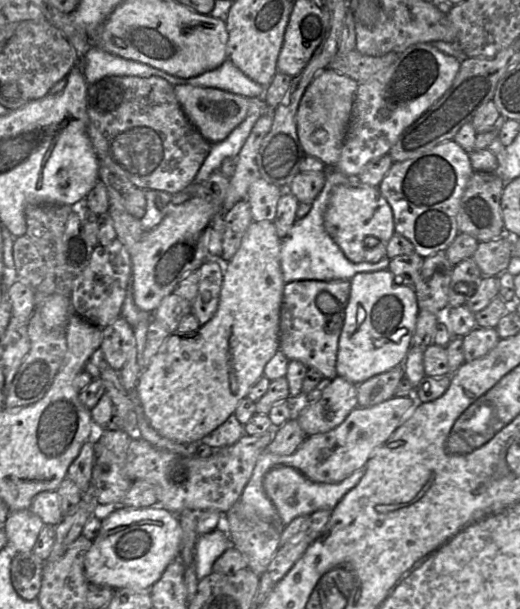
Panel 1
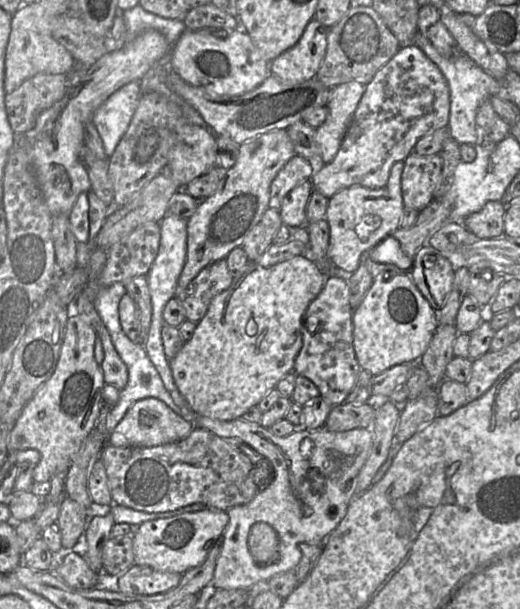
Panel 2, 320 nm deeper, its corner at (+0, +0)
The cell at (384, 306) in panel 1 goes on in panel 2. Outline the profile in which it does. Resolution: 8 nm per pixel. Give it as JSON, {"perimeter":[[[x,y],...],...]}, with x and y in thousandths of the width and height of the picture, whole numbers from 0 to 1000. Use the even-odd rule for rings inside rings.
{"perimeter":[[[787,448],[760,450],[748,456],[723,455],[698,494],[679,512],[679,570],[694,608],[725,617],[769,598],[802,598],[817,580],[842,535],[840,511],[810,483]]]}

